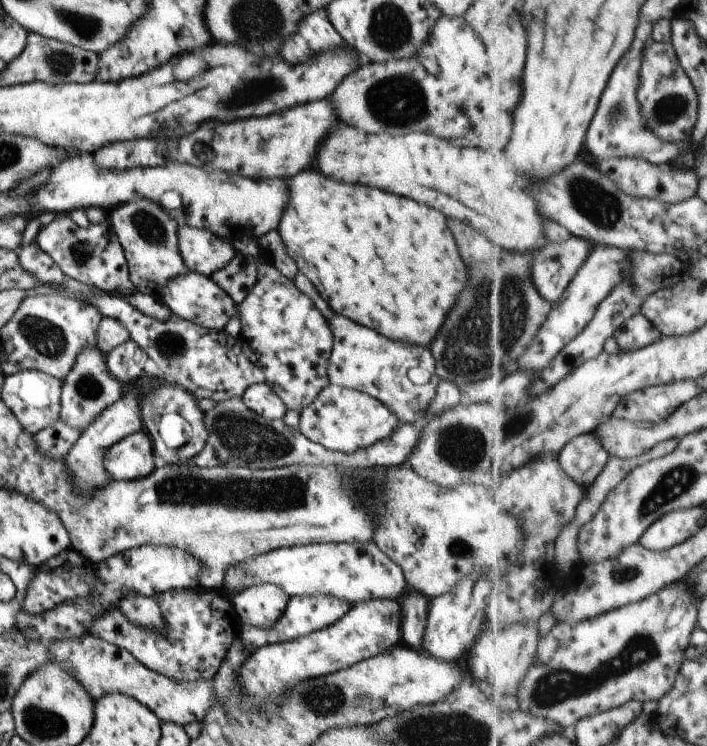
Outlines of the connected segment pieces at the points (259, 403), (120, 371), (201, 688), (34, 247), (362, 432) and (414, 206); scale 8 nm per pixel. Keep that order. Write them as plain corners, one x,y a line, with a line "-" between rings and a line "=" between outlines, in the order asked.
267,383
250,386
240,397
244,405
267,420
281,420
287,407
=
132,340
121,346
116,346
105,354
106,367
109,374
127,387
144,374
144,365
149,357
=
81,635
70,640
55,640
50,646
52,660
72,674
91,695
93,700
104,694
121,693
150,708
161,721
185,726
193,721
202,722
213,704
213,680
176,681
146,669
128,650
93,635
=
34,241
28,246
22,246
18,254
20,265
33,277
38,278
41,284
58,283
62,285
66,276
60,271
56,262
=
332,384
327,385
300,414
299,430
305,438
327,450
345,454
369,448
390,436
400,425
397,417
382,402
364,392
=
314,169
290,178
288,193
290,202
277,232
299,273
310,280
329,308
391,340
429,348
444,316
466,286
466,280
456,280
456,276
464,278
466,268
444,214
378,188
336,182

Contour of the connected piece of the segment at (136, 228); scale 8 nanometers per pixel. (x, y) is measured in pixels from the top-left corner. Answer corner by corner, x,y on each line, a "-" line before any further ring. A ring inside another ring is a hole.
139,199
128,203
120,204
109,211
108,219
113,227
113,232
122,246
125,260
129,269
129,278
137,291
143,294
159,298
160,290
167,281
185,274
188,270
180,257
177,231
179,225
172,219
168,212
161,205
149,199

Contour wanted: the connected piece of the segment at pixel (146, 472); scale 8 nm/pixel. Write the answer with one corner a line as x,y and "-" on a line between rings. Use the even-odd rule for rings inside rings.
143,429
108,448
103,466
113,479
132,481
148,477
155,470
154,457
153,443

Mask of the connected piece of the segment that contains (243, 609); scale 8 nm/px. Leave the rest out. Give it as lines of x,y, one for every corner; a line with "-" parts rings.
261,583
246,588
231,599
242,624
270,627
284,613
289,595
271,583

